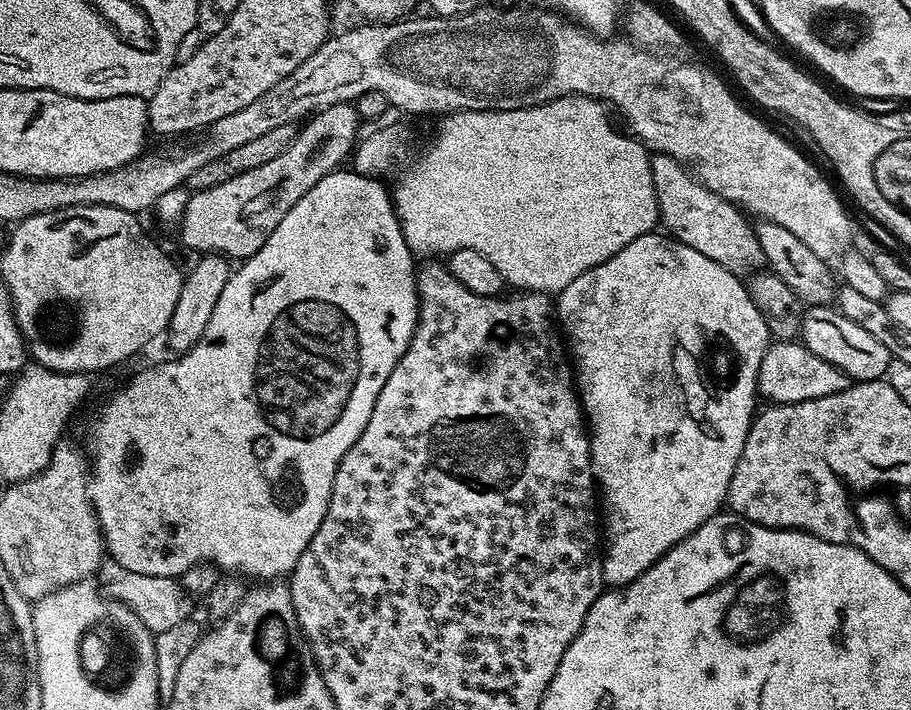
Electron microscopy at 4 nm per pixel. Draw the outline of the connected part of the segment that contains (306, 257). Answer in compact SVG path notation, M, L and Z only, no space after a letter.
M337 170L326 174L322 182L310 186L290 210L286 210L286 218L274 226L274 234L266 238L266 242L254 255L249 256L233 271L232 277L226 282L226 287L222 289L222 295L218 297L218 306L214 306L214 314L210 314L210 322L206 326L206 334L194 347L186 353L177 355L175 358L168 358L165 364L156 364L153 368L144 368L125 388L120 388L104 405L100 408L100 413L92 420L92 429L88 432L88 440L92 443L90 448L90 479L88 481L88 493L92 499L92 509L96 512L96 517L100 523L100 533L104 536L104 546L110 560L119 567L118 569L134 574L154 574L158 578L183 577L186 570L195 568L198 564L210 564L215 566L221 573L241 572L244 576L253 576L256 582L272 582L277 578L287 577L294 570L302 550L310 546L310 538L318 534L318 526L322 526L322 518L326 518L326 510L330 502L330 494L334 486L334 474L350 446L358 442L362 430L366 430L366 422L370 422L370 414L374 414L374 402L378 402L378 394L382 394L382 386L386 386L386 378L390 378L390 373L394 371L394 366L406 354L406 350L412 341L412 335L416 329L416 319L420 313L420 295L416 293L416 274L418 271L417 261L414 253L409 250L406 238L402 234L402 226L396 217L396 208L392 204L391 191L384 188L385 181L374 176L364 176L355 170Z

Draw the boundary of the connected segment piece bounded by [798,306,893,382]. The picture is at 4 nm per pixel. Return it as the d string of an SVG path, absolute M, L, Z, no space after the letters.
M812 306L803 313L799 339L804 347L810 349L818 358L826 358L830 366L838 366L853 381L879 380L887 377L888 367L893 360L890 350L878 342L862 326L857 326L855 322L850 322L842 313L836 311L832 306Z

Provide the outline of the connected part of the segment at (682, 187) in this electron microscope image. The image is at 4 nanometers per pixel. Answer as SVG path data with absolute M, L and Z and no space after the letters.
M651 155L651 177L654 178L663 227L673 239L693 247L736 275L743 275L763 265L764 254L756 231L745 213L700 183L684 165L669 155Z

